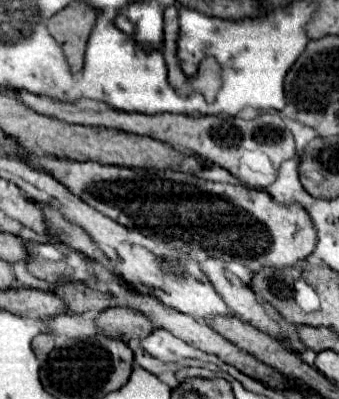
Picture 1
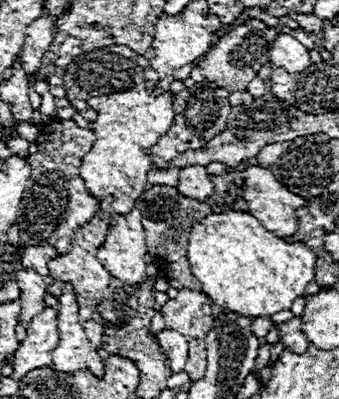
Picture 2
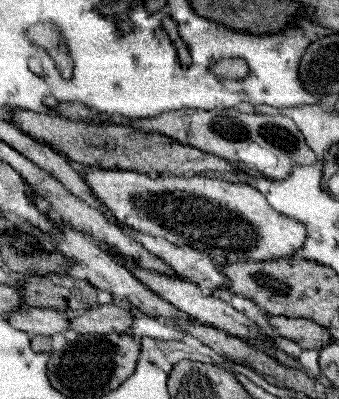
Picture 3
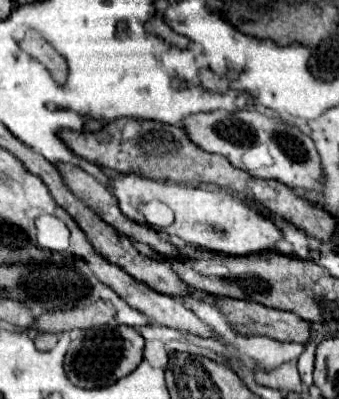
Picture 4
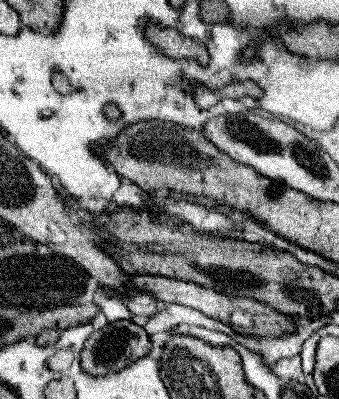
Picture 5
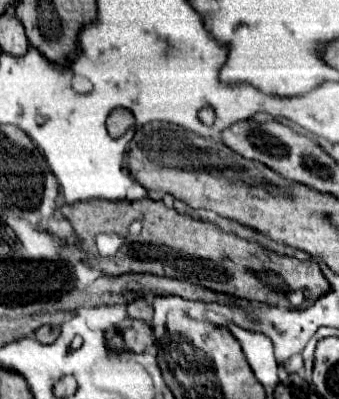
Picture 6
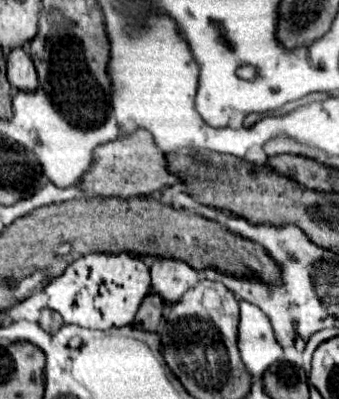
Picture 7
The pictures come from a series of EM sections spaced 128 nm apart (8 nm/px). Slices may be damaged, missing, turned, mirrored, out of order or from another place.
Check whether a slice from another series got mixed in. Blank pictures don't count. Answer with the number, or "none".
2

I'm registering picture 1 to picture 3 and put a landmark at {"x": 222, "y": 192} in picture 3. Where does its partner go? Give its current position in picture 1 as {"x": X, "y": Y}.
{"x": 222, "y": 197}

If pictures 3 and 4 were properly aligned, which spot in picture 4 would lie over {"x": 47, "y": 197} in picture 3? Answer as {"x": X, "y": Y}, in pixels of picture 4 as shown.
{"x": 46, "y": 197}

